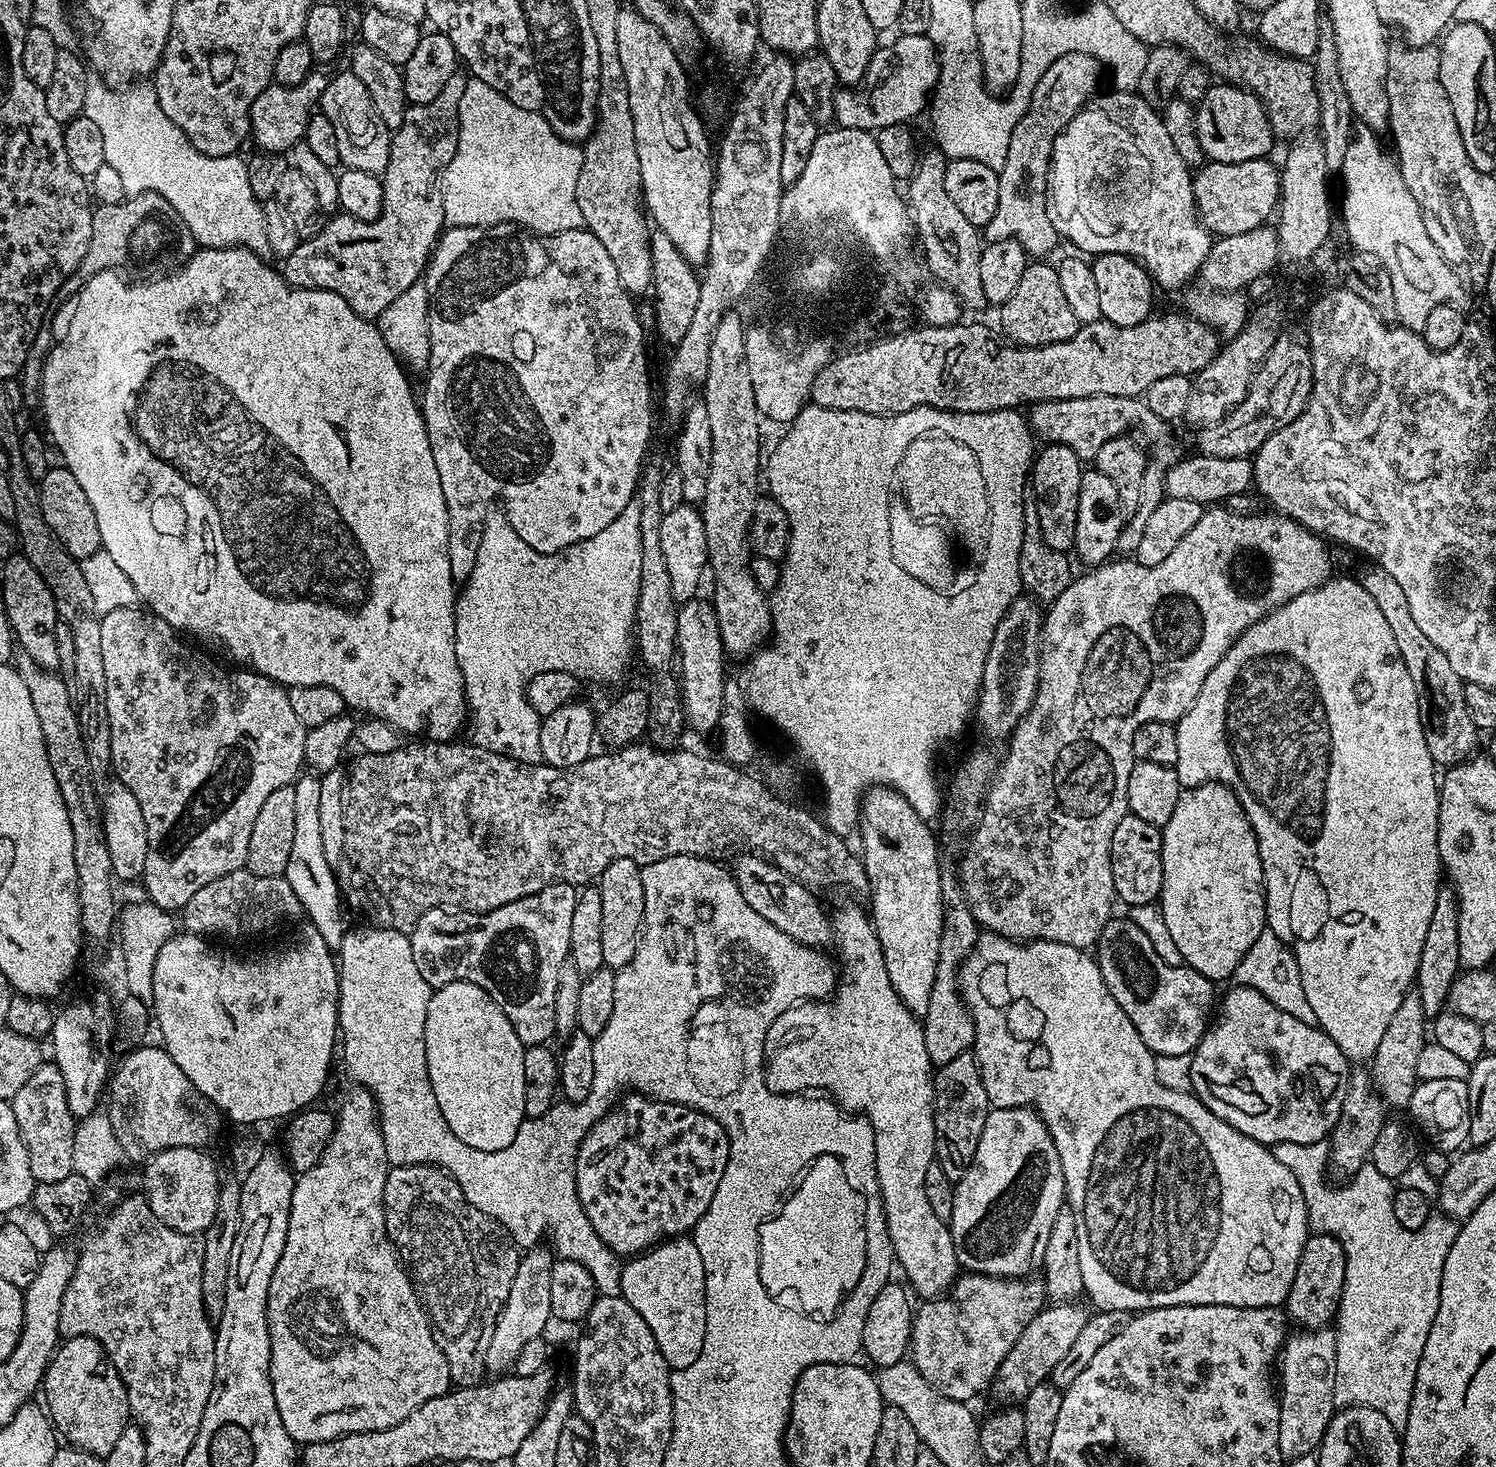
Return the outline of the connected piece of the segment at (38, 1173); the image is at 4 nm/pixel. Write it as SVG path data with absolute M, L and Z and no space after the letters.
M45 1062L34 1072L30 1082L18 1090L11 1100L18 1130L30 1154L30 1168L37 1184L62 1182L73 1175L74 1138L77 1117L72 1115L70 1102L66 1102L66 1082L62 1082L62 1070L55 1062Z

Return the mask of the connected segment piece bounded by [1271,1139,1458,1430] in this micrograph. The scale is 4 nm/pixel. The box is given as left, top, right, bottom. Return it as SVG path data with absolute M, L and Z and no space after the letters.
M1327 1139L1319 1140L1313 1144L1282 1142L1281 1144L1271 1145L1271 1149L1274 1158L1278 1158L1278 1162L1282 1162L1282 1166L1286 1166L1286 1170L1290 1170L1294 1174L1294 1178L1298 1178L1298 1186L1302 1186L1302 1198L1306 1198L1308 1222L1311 1231L1313 1233L1325 1232L1334 1238L1338 1238L1338 1242L1342 1242L1342 1246L1346 1250L1346 1282L1340 1299L1340 1310L1334 1321L1334 1331L1338 1342L1338 1362L1334 1374L1334 1402L1337 1409L1351 1408L1354 1404L1370 1406L1374 1410L1386 1414L1386 1418L1390 1418L1392 1425L1396 1429L1402 1430L1408 1424L1410 1418L1410 1402L1414 1394L1418 1362L1422 1358L1422 1346L1426 1346L1426 1338L1430 1338L1430 1326L1434 1326L1434 1314L1438 1314L1440 1287L1442 1286L1442 1266L1446 1266L1446 1254L1450 1254L1450 1246L1454 1246L1454 1238L1458 1231L1457 1221L1453 1220L1451 1216L1432 1214L1421 1229L1413 1232L1406 1230L1394 1218L1394 1198L1397 1189L1394 1187L1393 1181L1386 1179L1370 1162L1363 1164L1360 1171L1347 1182L1341 1183L1344 1184L1341 1188L1331 1188L1328 1185L1327 1178L1324 1177L1324 1171L1327 1173L1330 1168L1330 1144Z

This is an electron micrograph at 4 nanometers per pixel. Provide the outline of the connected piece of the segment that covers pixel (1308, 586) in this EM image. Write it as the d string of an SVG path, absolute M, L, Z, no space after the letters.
M1224 506L1209 507L1202 514L1202 518L1198 518L1198 523L1194 526L1194 530L1190 530L1190 534L1186 534L1186 538L1182 538L1182 542L1178 542L1178 547L1170 553L1170 558L1165 558L1163 562L1158 562L1158 566L1142 566L1137 564L1132 558L1116 558L1111 562L1105 562L1099 566L1093 567L1085 576L1077 575L1073 579L1070 586L1066 586L1066 590L1062 590L1062 594L1058 594L1056 600L1051 601L1050 607L1047 609L1044 618L1044 633L1040 636L1040 681L1038 682L1038 690L1034 702L1030 706L1030 710L1022 718L1020 725L1012 731L1010 739L1007 741L1008 753L1002 756L996 769L996 775L992 784L988 787L988 794L984 797L984 807L980 813L980 821L973 827L970 833L972 841L968 844L968 849L964 852L964 857L958 860L958 875L960 877L960 888L964 891L964 898L968 902L968 908L972 911L972 916L976 919L977 925L981 929L997 932L1000 936L1006 936L1013 940L1027 942L1029 940L1045 940L1046 942L1062 942L1066 946L1074 946L1075 948L1091 949L1093 945L1099 941L1102 930L1107 926L1109 920L1113 919L1112 900L1117 899L1114 890L1114 874L1110 870L1110 838L1114 838L1114 829L1118 827L1118 822L1122 822L1124 816L1129 815L1128 799L1126 798L1126 786L1130 786L1130 770L1134 763L1134 733L1137 732L1138 726L1142 726L1146 722L1154 722L1155 720L1166 720L1175 722L1183 718L1186 710L1190 710L1190 706L1194 706L1194 702L1198 698L1198 690L1202 690L1202 682L1206 682L1206 674L1210 674L1210 670L1214 670L1214 666L1218 666L1218 662L1226 654L1226 650L1230 650L1230 646L1244 633L1250 626L1254 626L1264 616L1269 616L1275 608L1280 608L1286 602L1290 602L1290 598L1296 598L1298 594L1314 590L1318 586L1322 586L1327 580L1333 579L1332 572L1332 556L1328 553L1329 545L1326 543L1325 537L1318 536L1310 531L1306 526L1299 524L1297 520L1291 520L1288 516L1282 516L1275 511L1260 512L1257 516L1252 516L1248 512L1234 512Z

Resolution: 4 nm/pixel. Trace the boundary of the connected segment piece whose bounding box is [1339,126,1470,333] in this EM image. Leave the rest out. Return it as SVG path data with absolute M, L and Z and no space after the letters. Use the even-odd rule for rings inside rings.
M1367 126L1355 129L1350 146L1346 150L1346 162L1339 175L1344 179L1344 226L1348 230L1348 238L1356 250L1371 254L1386 266L1390 274L1390 282L1394 285L1394 306L1396 320L1411 332L1423 333L1426 318L1434 306L1449 304L1461 310L1467 309L1469 285L1462 279L1461 273L1442 258L1438 246L1434 246L1434 238L1426 231L1426 222L1422 218L1422 210L1418 202L1414 202L1414 194L1406 190L1406 182L1398 171L1398 161L1391 151L1380 145L1381 137ZM1404 263L1408 268L1400 268Z

